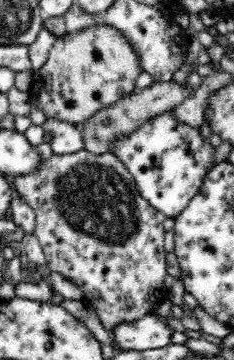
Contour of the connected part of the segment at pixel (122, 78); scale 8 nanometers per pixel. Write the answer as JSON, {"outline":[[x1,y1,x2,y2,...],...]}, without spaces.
{"outline":[[98,24,55,41,48,61,34,75,30,94,46,116,78,126,102,107,133,93,136,78,142,72,140,57,126,40,124,32,108,24]]}

